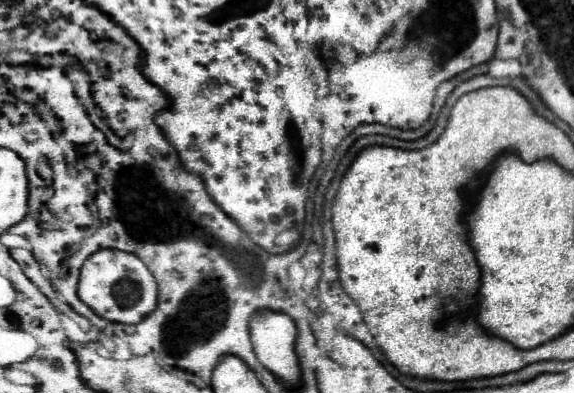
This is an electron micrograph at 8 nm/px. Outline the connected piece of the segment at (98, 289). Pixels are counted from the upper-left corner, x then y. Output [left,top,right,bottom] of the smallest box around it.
[77,250,157,324]

